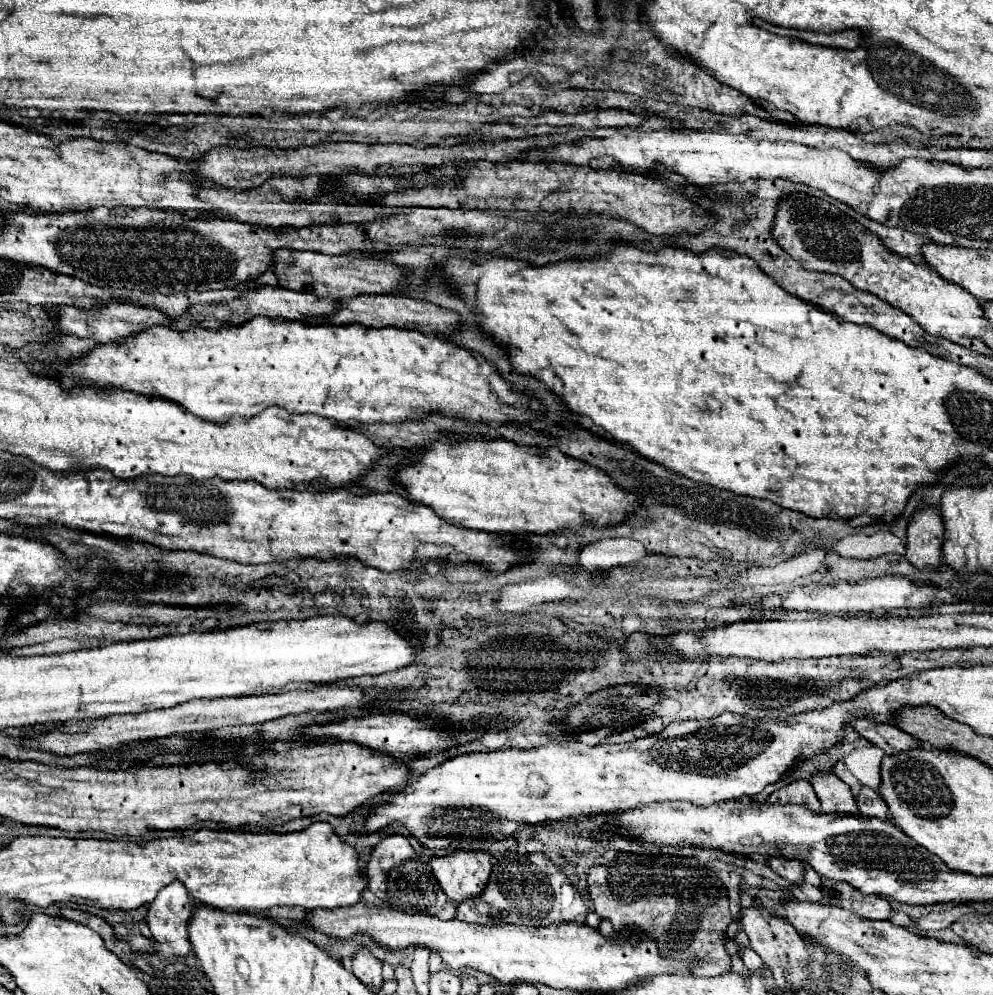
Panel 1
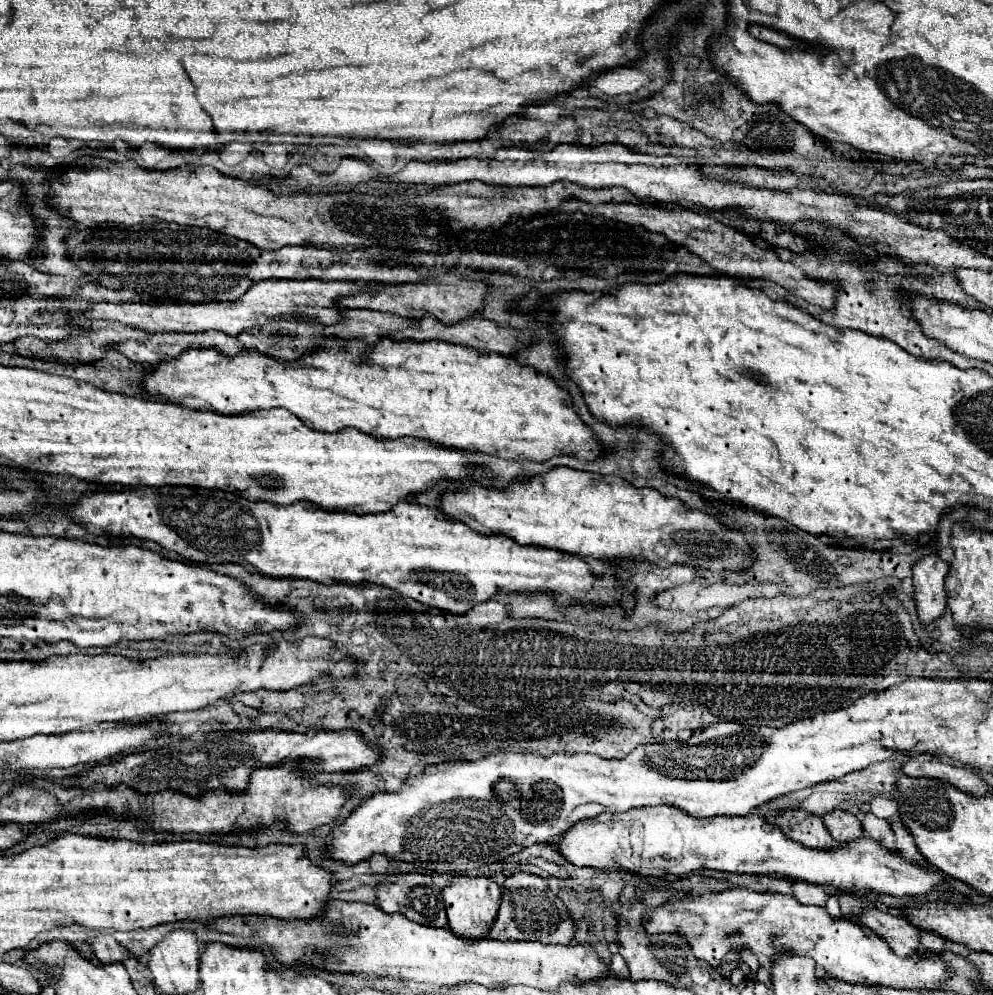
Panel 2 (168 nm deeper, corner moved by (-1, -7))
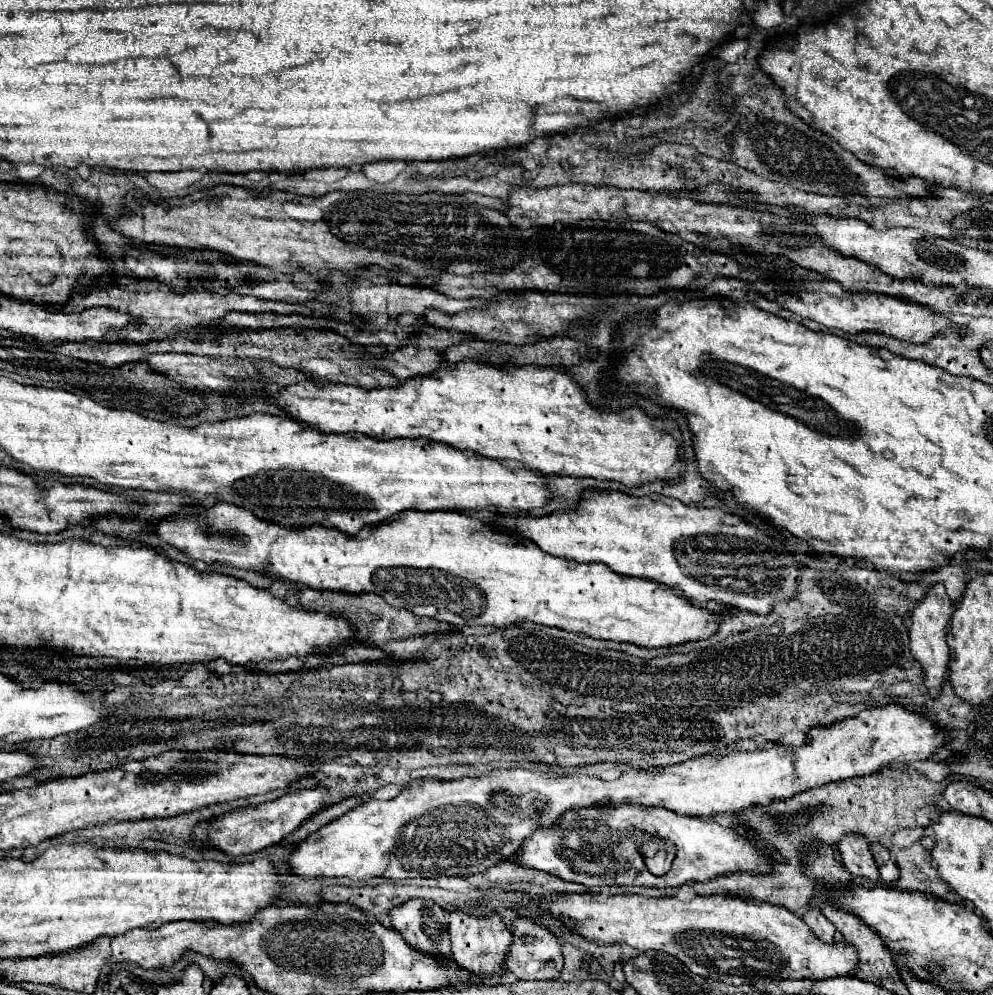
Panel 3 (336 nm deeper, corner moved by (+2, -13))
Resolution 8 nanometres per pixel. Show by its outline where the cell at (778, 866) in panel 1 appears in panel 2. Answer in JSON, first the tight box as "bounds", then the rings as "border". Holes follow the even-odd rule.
{"bounds":[792,880,828,906],"border":[[[794,880],[792,882],[792,888],[794,888],[794,896],[798,902],[802,904],[814,904],[814,906],[824,906],[828,896],[824,892],[822,886],[816,886],[816,884],[810,884],[810,882],[798,882]]]}

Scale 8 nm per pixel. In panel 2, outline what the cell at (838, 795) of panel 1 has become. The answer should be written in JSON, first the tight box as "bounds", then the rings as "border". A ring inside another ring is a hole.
{"bounds":[822,810,862,842],"border":[[[832,810],[826,812],[822,818],[824,818],[824,826],[830,830],[830,836],[836,842],[846,842],[862,836],[860,820],[846,810]]]}

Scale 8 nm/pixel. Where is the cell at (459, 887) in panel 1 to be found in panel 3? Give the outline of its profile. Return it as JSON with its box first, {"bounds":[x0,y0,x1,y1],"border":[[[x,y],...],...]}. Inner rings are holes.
{"bounds":[449,912,511,978],"border":[[[451,912],[449,914],[449,938],[451,938],[451,950],[457,966],[463,966],[463,970],[471,970],[473,974],[479,974],[481,978],[491,978],[493,974],[505,972],[505,956],[511,946],[511,932],[505,928],[501,918],[497,914],[487,918],[469,916],[465,912]]]}

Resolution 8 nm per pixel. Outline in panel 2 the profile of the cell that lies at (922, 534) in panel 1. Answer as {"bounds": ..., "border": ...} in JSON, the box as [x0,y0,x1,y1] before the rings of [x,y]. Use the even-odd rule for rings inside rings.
{"bounds":[912,554,948,624],"border":[[[928,554],[912,566],[914,600],[920,622],[928,624],[946,612],[946,588],[944,578],[948,564],[938,554]]]}

